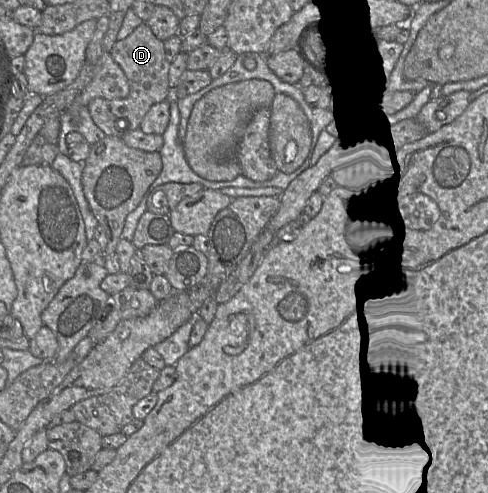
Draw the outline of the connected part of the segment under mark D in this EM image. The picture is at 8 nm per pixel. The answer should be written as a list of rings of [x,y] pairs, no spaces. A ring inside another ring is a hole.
[[[143,22],[126,38],[117,40],[109,51],[113,60],[127,77],[130,92],[126,98],[108,100],[95,98],[87,108],[94,123],[106,136],[121,137],[129,131],[138,130],[149,109],[169,96],[170,63],[165,56],[163,41],[159,40],[150,27]]]

